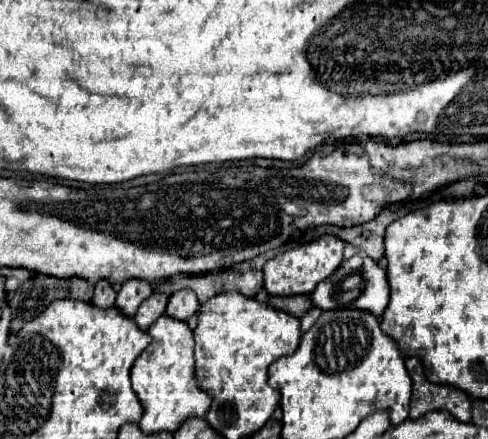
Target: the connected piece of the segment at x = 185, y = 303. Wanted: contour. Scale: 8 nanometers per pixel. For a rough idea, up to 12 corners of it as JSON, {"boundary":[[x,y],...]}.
{"boundary":[[189,289],[169,295],[165,315],[187,321],[199,301]]}

